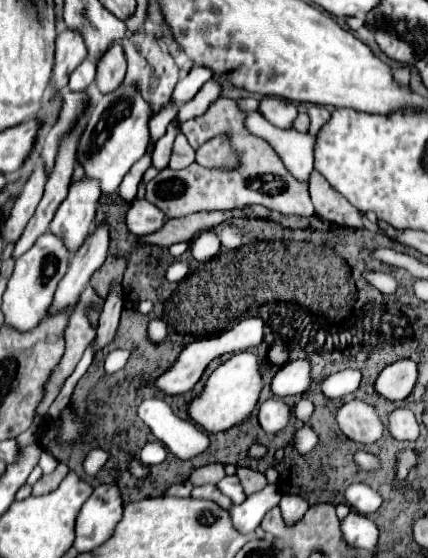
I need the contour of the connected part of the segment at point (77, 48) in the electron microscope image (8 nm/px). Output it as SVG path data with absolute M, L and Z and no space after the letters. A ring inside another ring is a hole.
M65 28L57 36L57 52L55 52L55 68L51 78L51 92L63 92L69 82L69 74L87 58L87 48L83 36L77 30Z

